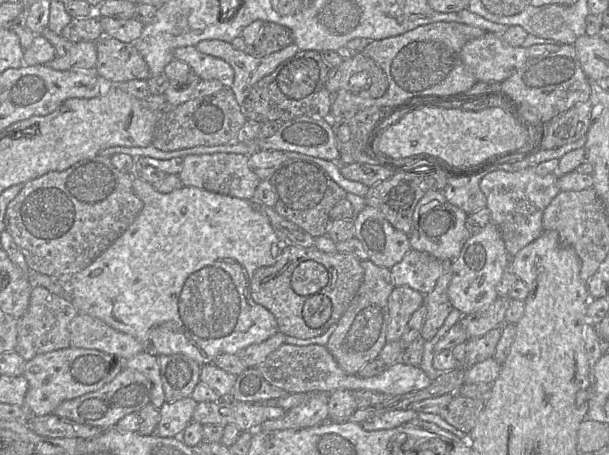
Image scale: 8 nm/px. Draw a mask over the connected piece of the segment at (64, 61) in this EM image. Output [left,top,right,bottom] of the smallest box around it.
[44,41,96,71]

